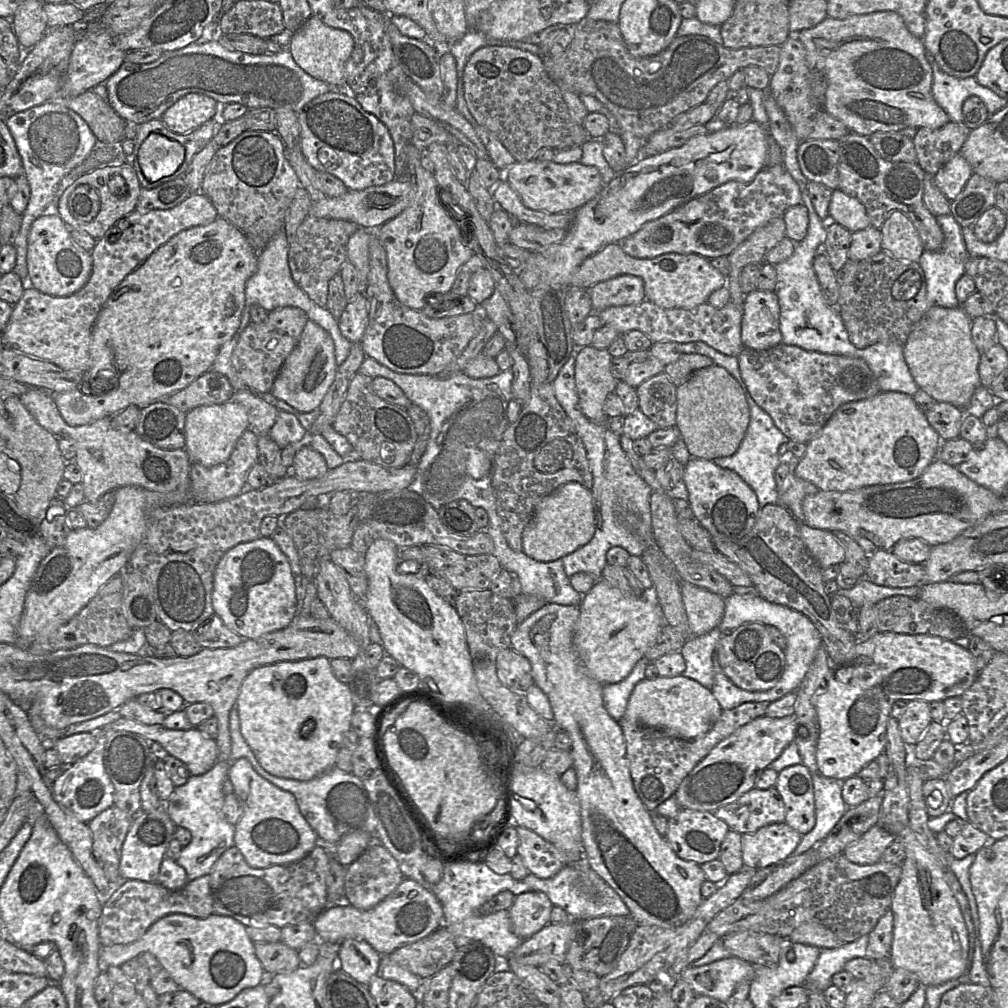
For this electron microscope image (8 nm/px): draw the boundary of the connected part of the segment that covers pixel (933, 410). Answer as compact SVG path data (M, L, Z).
M935 402L924 414L929 424L941 437L941 441L959 437L960 425L964 418L962 408L946 402Z

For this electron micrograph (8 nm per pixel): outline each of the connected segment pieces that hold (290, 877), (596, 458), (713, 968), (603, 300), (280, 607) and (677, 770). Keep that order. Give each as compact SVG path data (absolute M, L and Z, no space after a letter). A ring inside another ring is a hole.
M232 846L221 854L209 873L213 913L232 917L246 927L274 925L282 928L286 925L312 923L325 910L329 855L323 847L315 846L308 855L298 862L288 865L272 865L266 868L253 868L247 864L240 850Z
M574 344L569 359L560 368L555 380L552 382L552 386L557 401L571 419L587 452L593 475L591 492L594 500L596 530L593 538L587 544L564 556L562 560L568 577L573 576L575 573L585 572L599 580L602 577L603 569L608 564L606 554L610 548L620 546L630 555L640 557L646 548L654 544L650 514L650 496L653 490L636 473L625 455L620 444L620 435L610 430L607 424L592 422L581 412L574 379L575 361L580 348L582 347L575 347ZM621 508L621 511L633 512L641 519L641 526L636 532L629 531L619 523L617 515Z
M737 957L725 958L701 967L689 966L684 969L679 978L687 982L696 995L703 995L727 1003L736 986L743 982L751 982L754 978L754 967Z
M628 274L598 282L586 291L595 313L611 306L635 305L646 300L642 278Z
M270 537L237 544L223 555L214 570L212 606L226 627L243 639L256 639L291 624L298 613L294 575L287 557Z
M745 702L733 709L722 710L712 728L693 740L633 724L624 717L618 721L626 741L627 758L634 788L646 809L653 812L661 803L674 795L684 778L718 743L732 735L741 726L765 715L768 705L767 702Z

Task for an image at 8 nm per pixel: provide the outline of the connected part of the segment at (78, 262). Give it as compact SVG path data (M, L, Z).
M59 215L40 216L33 221L28 234L27 268L33 288L51 296L68 296L79 291L88 281L92 272L91 252L76 245L71 238L71 229Z

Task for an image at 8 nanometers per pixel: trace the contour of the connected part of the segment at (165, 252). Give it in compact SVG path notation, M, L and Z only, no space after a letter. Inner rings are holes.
M221 217L208 225L184 230L161 245L139 267L123 279L99 312L92 329L89 346L90 366L84 371L79 385L71 391L51 392L64 421L69 426L82 426L105 417L112 417L129 405L135 405L141 409L157 401L165 401L166 397L186 388L200 375L211 369L221 347L233 337L240 326L246 302L245 286L248 279L256 272L257 265L258 253L253 249L245 234ZM79 400L85 402L85 408L82 412L74 410L74 404Z

